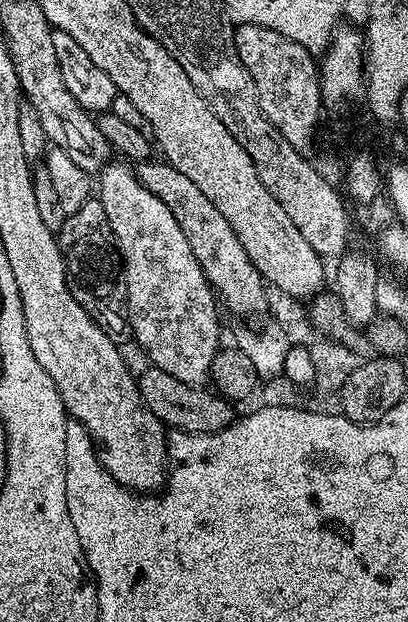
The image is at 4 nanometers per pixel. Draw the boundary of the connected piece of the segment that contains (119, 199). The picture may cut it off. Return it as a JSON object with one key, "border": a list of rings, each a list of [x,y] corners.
{"border":[[[113,166],[100,172],[99,198],[123,264],[132,338],[137,338],[152,366],[192,387],[204,384],[210,378],[213,358],[222,342],[215,292],[213,288],[205,291],[209,283],[207,280],[201,283],[203,273],[197,275],[199,267],[189,267],[191,245],[185,247],[187,237],[181,239],[183,229],[177,231],[179,221],[173,223],[171,209],[144,187],[136,174],[125,175],[123,168]]]}

